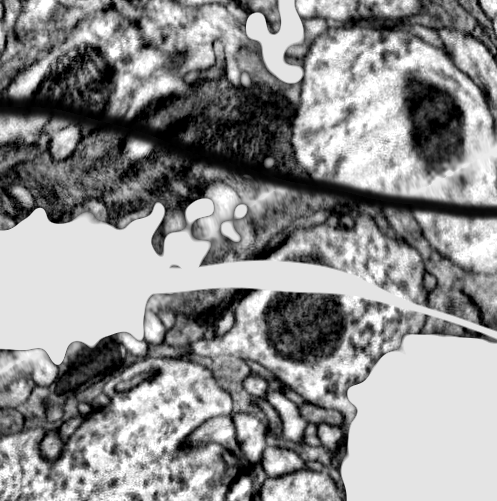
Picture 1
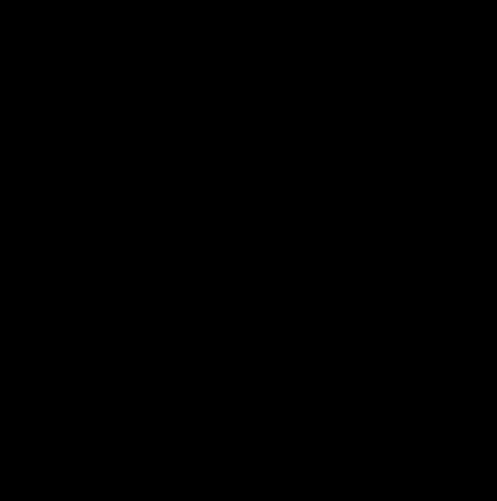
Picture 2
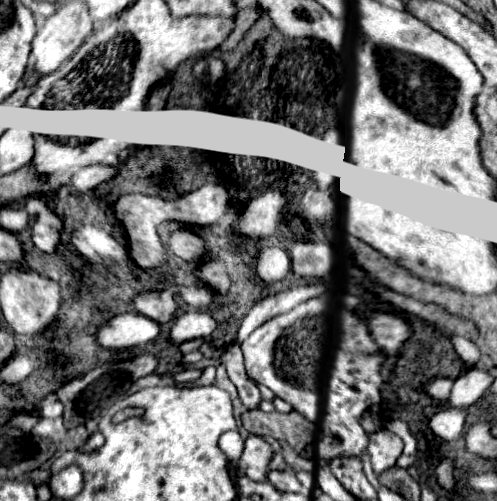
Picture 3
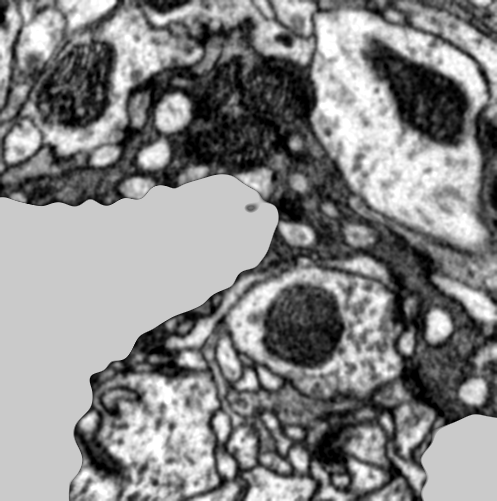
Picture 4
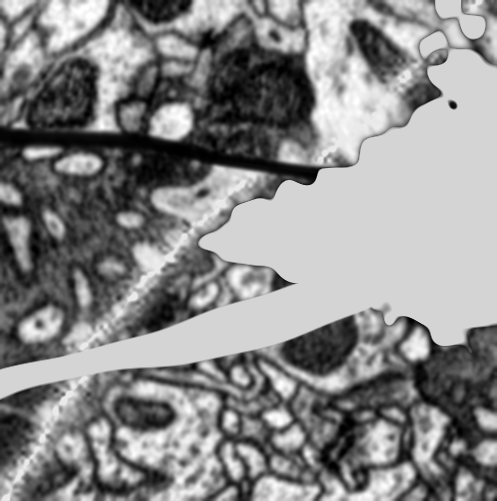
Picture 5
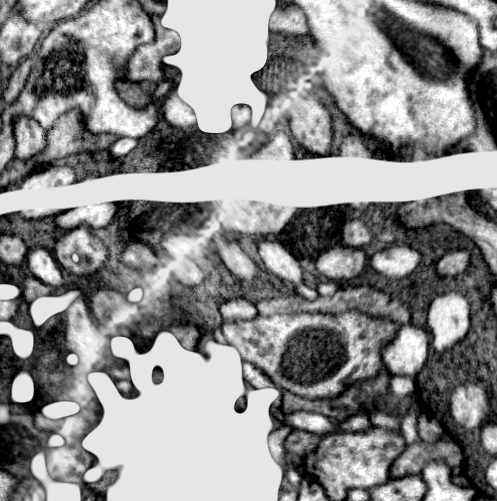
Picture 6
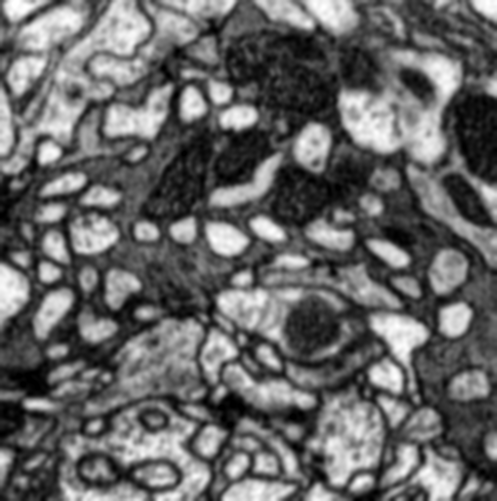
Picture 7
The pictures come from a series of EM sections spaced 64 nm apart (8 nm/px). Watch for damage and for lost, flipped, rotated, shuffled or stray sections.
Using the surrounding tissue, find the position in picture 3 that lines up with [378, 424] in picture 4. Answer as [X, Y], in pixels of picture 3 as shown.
[361, 448]

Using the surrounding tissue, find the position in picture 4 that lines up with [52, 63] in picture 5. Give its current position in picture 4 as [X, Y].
[61, 51]

